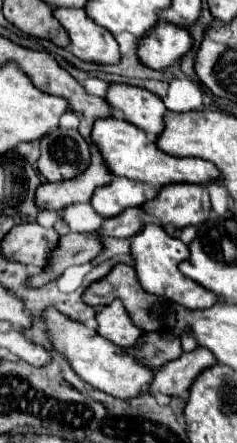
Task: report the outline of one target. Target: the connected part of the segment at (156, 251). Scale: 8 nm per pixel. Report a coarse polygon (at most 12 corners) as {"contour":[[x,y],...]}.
{"contour":[[147,223],[131,237],[135,271],[147,293],[189,311],[217,295],[185,277],[189,247]]}

